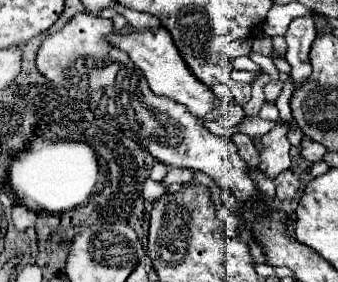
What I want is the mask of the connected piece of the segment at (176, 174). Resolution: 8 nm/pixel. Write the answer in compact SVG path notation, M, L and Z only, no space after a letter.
M170 168L170 172L166 174L166 178L162 180L164 186L170 186L172 182L190 182L194 178L194 170L178 170L178 168Z

